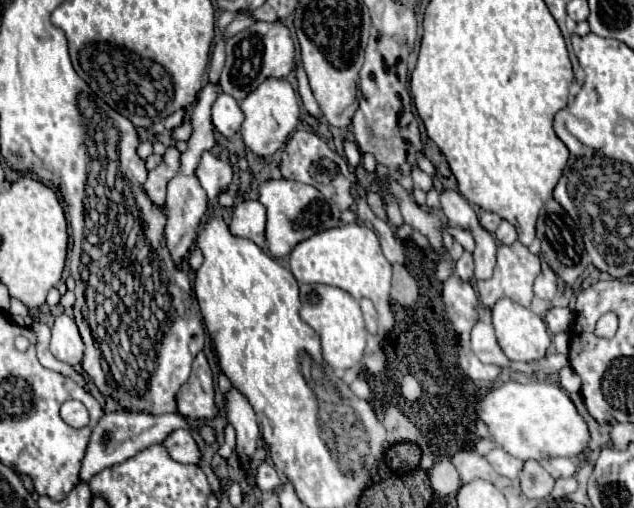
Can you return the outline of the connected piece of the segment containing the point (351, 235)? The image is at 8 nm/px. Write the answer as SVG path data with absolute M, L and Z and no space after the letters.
M343 224L299 242L289 254L291 274L297 282L305 284L329 284L347 290L355 300L369 298L379 310L379 334L387 334L393 328L393 314L389 304L391 264L383 256L375 230L363 224Z

